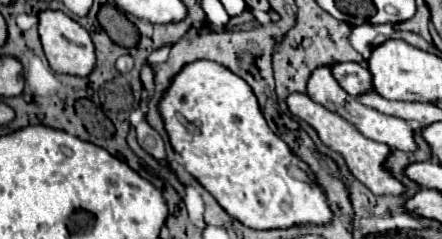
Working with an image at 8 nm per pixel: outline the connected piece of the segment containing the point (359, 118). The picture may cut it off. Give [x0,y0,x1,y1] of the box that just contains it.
[306,65,418,151]

